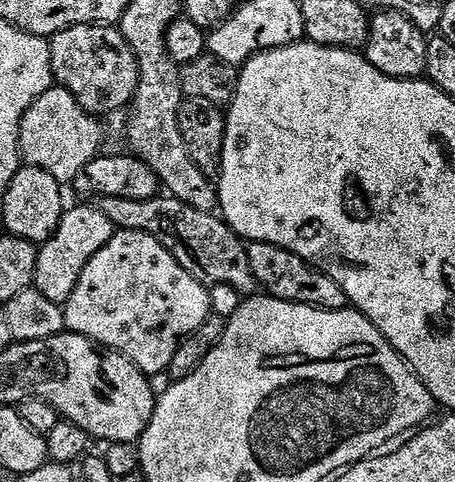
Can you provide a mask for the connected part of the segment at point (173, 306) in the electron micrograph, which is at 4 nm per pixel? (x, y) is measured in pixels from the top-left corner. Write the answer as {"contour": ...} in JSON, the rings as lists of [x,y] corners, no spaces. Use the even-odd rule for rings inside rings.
{"contour":[[[118,230],[84,266],[76,290],[66,300],[65,331],[119,352],[146,377],[155,378],[169,369],[182,341],[212,314],[210,292],[152,234]]]}

